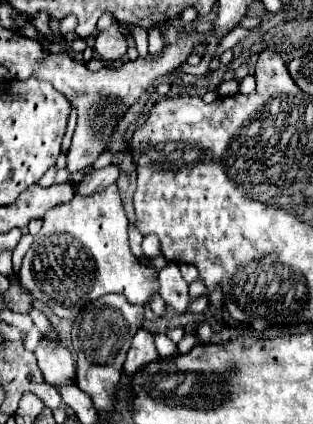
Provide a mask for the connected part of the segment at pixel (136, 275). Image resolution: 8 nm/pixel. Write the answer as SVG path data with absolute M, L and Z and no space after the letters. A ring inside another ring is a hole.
M116 185L90 197L74 195L72 201L52 207L24 255L20 277L38 301L66 319L74 319L86 303L106 293L122 293L130 303L144 305L158 291L158 271L144 267L130 251L128 219Z

